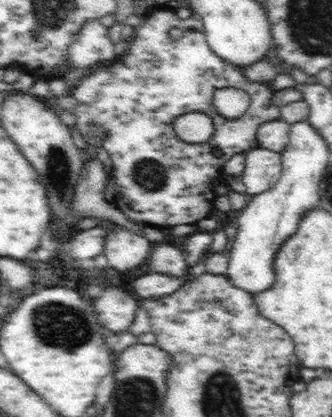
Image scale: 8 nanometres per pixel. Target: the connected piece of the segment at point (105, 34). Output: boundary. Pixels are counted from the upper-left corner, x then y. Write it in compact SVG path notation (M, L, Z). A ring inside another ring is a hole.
M88 22L82 28L80 34L76 34L76 42L72 44L70 48L70 59L74 65L71 66L71 70L76 68L88 68L88 66L94 66L98 62L108 62L108 60L114 60L116 56L116 50L114 50L114 42L110 38L110 32L102 22Z

